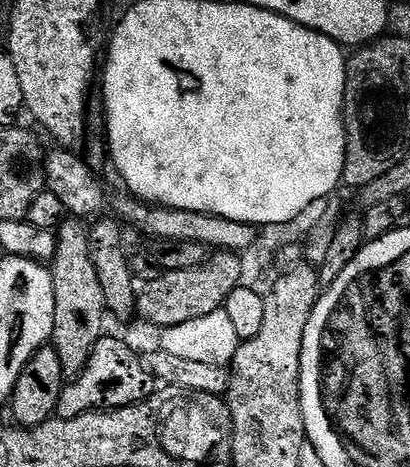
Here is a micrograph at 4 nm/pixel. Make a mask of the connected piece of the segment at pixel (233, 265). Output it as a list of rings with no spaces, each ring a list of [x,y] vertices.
[[[219,249],[216,250],[205,263],[201,264],[197,268],[181,269],[180,271],[163,271],[157,276],[156,279],[146,280],[146,282],[144,282],[137,291],[138,318],[141,317],[145,322],[152,323],[152,325],[155,326],[156,329],[162,329],[164,327],[172,327],[173,325],[181,325],[185,321],[197,321],[197,317],[209,317],[209,313],[220,310],[220,308],[222,308],[223,306],[223,302],[225,302],[225,300],[227,300],[227,298],[229,297],[229,293],[233,293],[233,289],[237,286],[240,286],[239,283],[241,281],[241,263],[242,261],[240,259],[240,256],[236,254],[236,252]]]

